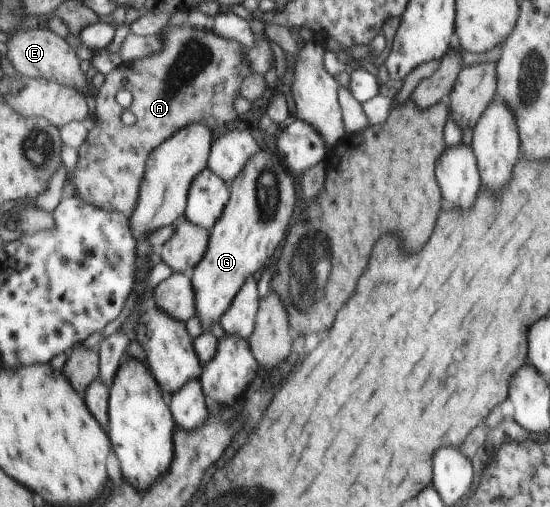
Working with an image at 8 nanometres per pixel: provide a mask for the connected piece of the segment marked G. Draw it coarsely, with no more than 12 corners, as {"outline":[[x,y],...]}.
{"outline":[[257,152],[192,278],[204,332],[285,244],[296,184]]}

